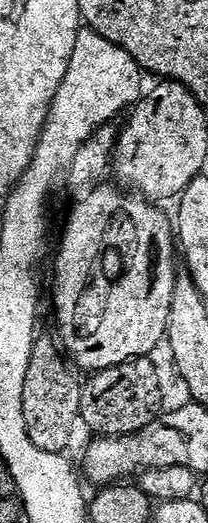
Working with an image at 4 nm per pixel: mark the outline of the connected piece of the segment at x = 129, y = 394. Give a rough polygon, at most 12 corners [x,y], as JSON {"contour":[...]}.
{"contour":[[151,356],[93,374],[80,417],[95,436],[159,420],[162,377]]}

